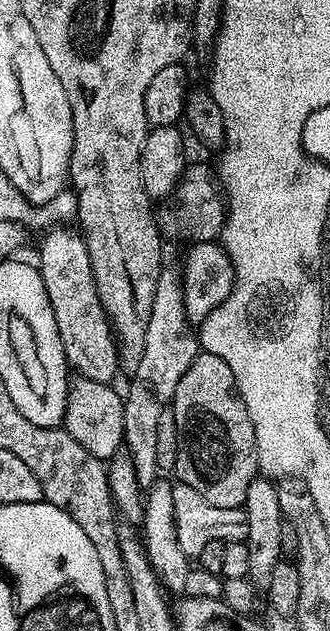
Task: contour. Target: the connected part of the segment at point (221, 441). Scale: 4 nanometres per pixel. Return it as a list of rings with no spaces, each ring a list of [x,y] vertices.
[[[199,351],[197,358],[185,370],[181,382],[177,382],[175,397],[169,405],[175,416],[177,426],[177,462],[173,472],[177,474],[178,483],[193,486],[205,502],[213,506],[226,508],[242,508],[245,498],[249,494],[249,482],[253,482],[260,475],[259,459],[261,453],[255,441],[255,427],[235,391],[233,370],[225,362],[225,358],[217,358],[217,354]]]

